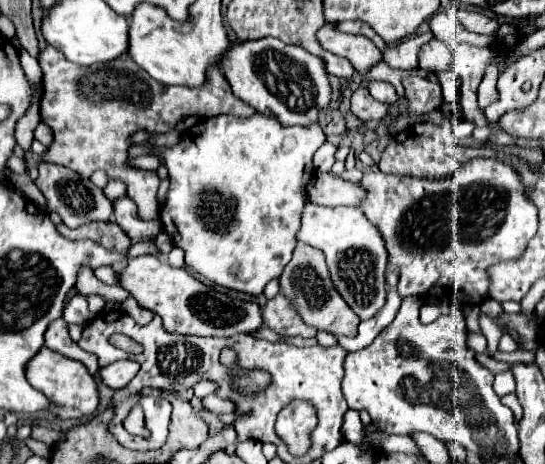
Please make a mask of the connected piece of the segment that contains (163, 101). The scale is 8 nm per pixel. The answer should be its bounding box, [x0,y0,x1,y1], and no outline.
[38,45,254,221]

